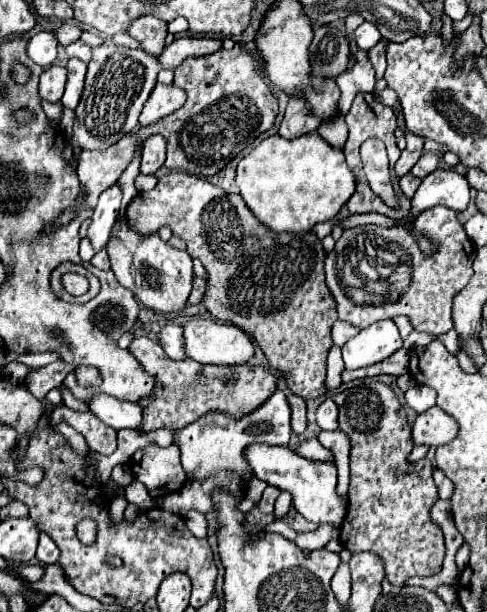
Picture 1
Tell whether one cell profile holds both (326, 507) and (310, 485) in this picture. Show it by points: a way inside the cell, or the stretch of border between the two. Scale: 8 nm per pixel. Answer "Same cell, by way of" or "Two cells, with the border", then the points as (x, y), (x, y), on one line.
Same cell, by way of (322, 495)

